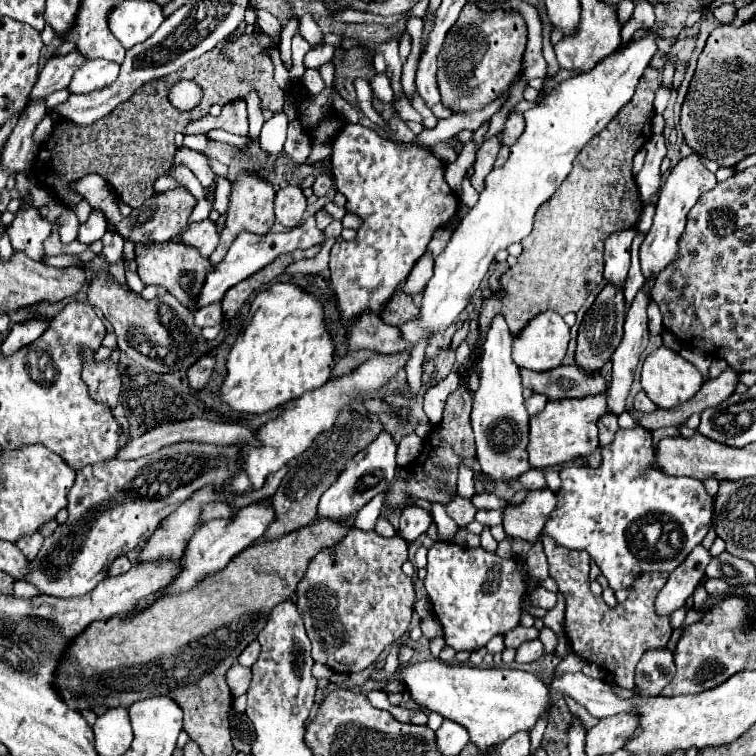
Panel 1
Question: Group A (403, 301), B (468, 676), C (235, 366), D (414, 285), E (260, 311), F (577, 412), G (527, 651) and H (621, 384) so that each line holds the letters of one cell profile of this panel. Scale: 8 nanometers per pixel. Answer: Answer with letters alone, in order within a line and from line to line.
A
B
C E
D
F
G
H

